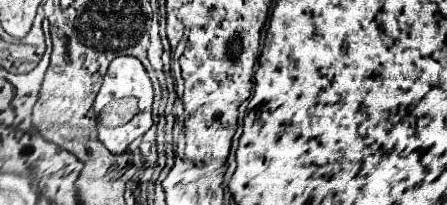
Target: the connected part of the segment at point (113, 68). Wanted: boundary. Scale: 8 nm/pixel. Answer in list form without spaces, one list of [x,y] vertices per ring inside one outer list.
[[[118,56],[108,66],[104,84],[94,100],[94,112],[98,114],[98,138],[112,154],[122,154],[128,144],[144,136],[152,126],[152,82],[142,62],[134,56]]]

